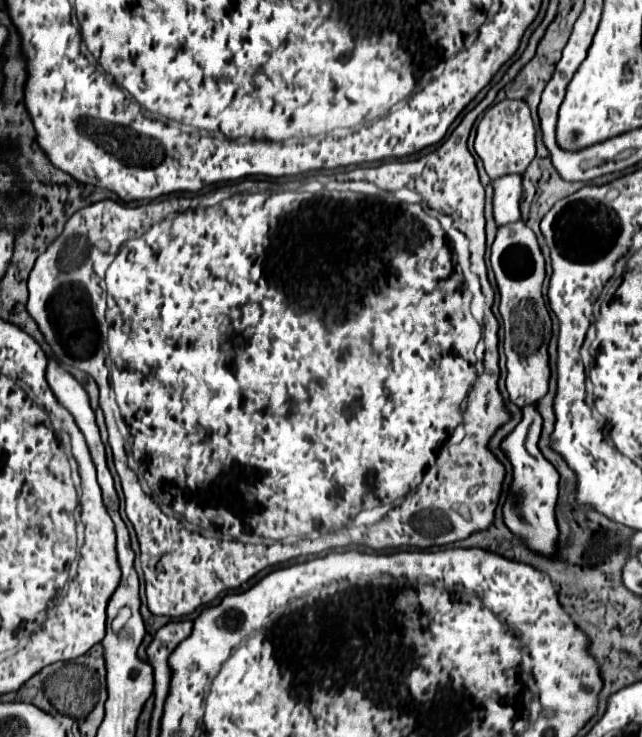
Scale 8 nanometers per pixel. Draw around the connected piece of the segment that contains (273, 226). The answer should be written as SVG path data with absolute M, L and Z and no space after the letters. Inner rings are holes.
M468 112L468 114L466 114L466 116L464 116L464 118L462 118L462 122L460 122L460 124L458 124L458 126L456 126L456 128L454 128L454 132L452 132L452 134L450 134L450 136L448 136L448 140L446 140L446 142L444 142L444 144L442 144L442 146L440 146L440 148L436 148L436 150L432 150L432 152L430 152L430 154L426 154L426 156L422 156L422 158L418 158L418 160L408 160L408 159L405 159L405 160L393 160L393 161L385 161L385 162L383 162L383 163L382 163L382 164L380 164L380 165L377 165L377 166L368 166L368 167L367 167L367 166L366 166L366 167L363 167L363 166L358 166L358 167L356 167L356 168L354 168L354 169L353 169L353 170L351 170L351 171L348 171L348 172L341 172L341 173L335 173L335 174L332 174L332 175L331 175L331 174L330 174L330 175L324 175L324 174L323 174L323 173L319 173L319 174L317 174L317 175L316 175L316 177L315 177L315 176L309 176L309 177L308 177L308 178L307 178L307 179L304 179L304 180L301 180L301 181L300 181L300 185L299 185L299 180L293 180L293 181L292 181L292 186L291 186L291 181L290 181L290 183L283 183L283 184L279 184L279 183L278 183L278 184L277 184L277 183L276 183L276 182L274 182L274 190L269 190L269 191L268 191L268 190L267 190L267 189L266 189L266 190L265 190L265 191L263 191L263 190L261 190L261 191L260 191L260 192L258 192L258 194L248 194L248 192L242 192L242 194L234 194L234 196L230 196L230 198L226 198L226 200L222 200L222 202L218 202L218 204L216 204L216 206L210 206L210 208L204 208L204 206L198 206L198 204L192 204L192 200L182 200L182 206L186 206L186 208L184 208L184 210L182 210L182 212L180 212L180 208L178 208L178 212L176 212L176 214L174 214L174 210L176 210L176 206L174 206L174 208L170 208L170 202L168 202L168 206L166 206L166 204L164 204L164 202L160 202L160 204L158 204L158 202L156 202L156 204L148 204L148 206L138 206L138 207L130 207L130 206L127 206L127 205L126 205L126 204L125 204L125 203L123 203L123 202L118 202L118 201L116 201L116 200L112 200L112 199L104 199L104 200L100 200L100 202L96 202L96 204L90 204L90 206L86 206L86 208L82 208L82 210L78 210L78 212L76 212L76 214L74 214L74 216L72 216L72 218L70 218L70 220L68 220L68 222L66 222L66 226L64 226L64 232L62 232L62 234L60 234L60 236L58 236L58 238L56 238L56 240L54 240L54 242L52 242L52 244L50 244L50 246L48 246L48 250L46 250L46 252L44 252L44 254L40 254L40 256L38 256L38 260L36 260L36 264L34 264L34 270L32 270L32 272L30 272L30 278L28 278L28 292L30 292L30 298L28 298L28 304L26 304L26 308L28 308L28 314L30 314L30 316L32 316L32 318L34 318L34 320L36 320L36 324L38 324L38 328L40 328L40 332L42 332L42 334L44 334L44 338L46 338L46 342L48 342L48 344L50 344L50 348L52 348L52 350L54 350L54 356L56 356L56 360L58 360L58 362L60 362L60 364L64 364L64 366L74 366L74 368L78 368L78 370L82 370L82 372L86 372L86 374L90 374L90 376L92 376L92 378L94 378L94 380L96 380L96 384L98 384L98 388L100 388L100 408L102 408L102 410L104 410L104 416L106 416L106 426L108 426L108 442L110 442L110 446L112 446L112 452L114 452L114 466L116 466L116 472L118 472L118 476L120 476L120 480L122 480L122 488L124 488L124 496L126 496L126 514L128 514L128 520L130 520L130 522L132 522L132 526L134 526L134 530L136 530L136 536L138 536L138 542L140 542L140 550L142 550L142 554L140 554L140 560L142 560L142 570L144 570L144 580L146 580L146 600L148 600L148 610L150 610L150 612L152 612L152 614L158 614L158 616L170 616L170 618L182 618L182 616L186 616L186 614L192 614L192 612L194 612L194 610L196 610L196 608L200 608L200 606L208 606L208 604L212 604L212 602L214 602L214 600L216 600L216 598L218 598L218 596L220 596L220 594L222 594L222 592L228 592L228 590L236 590L236 588L240 588L240 586L242 586L242 584L244 584L244 582L246 582L246 580L248 580L248 578L252 578L252 576L256 576L256 574L258 574L258 572L260 572L260 570L264 570L264 568L268 568L268 566L274 566L274 564L280 564L280 562L286 562L286 560L292 560L292 559L294 559L294 558L297 558L297 557L299 557L299 556L310 556L310 555L317 555L317 556L318 556L318 555L321 555L321 554L323 554L323 553L326 553L326 552L329 552L329 551L332 551L332 550L335 550L335 549L337 549L337 548L342 548L342 546L348 546L348 544L362 544L362 546L368 546L368 548L372 548L372 550L386 550L386 548L402 548L402 546L416 546L416 548L418 548L418 546L420 546L420 548L428 548L428 546L444 546L444 544L450 544L450 542L456 542L456 540L464 540L464 538L466 538L466 536L470 536L470 534L474 534L474 532L478 532L478 530L486 530L486 528L488 528L488 526L490 526L490 524L492 524L492 520L494 520L494 510L496 510L496 504L498 504L498 496L500 496L500 486L502 486L502 478L504 478L504 466L502 466L502 464L500 464L500 462L498 462L498 460L496 460L496 458L494 458L494 454L490 454L490 452L488 452L488 448L486 448L486 444L488 444L488 438L490 438L490 436L492 436L492 434L494 434L494 432L496 432L496 428L498 428L498 426L502 426L502 424L504 424L504 422L506 422L506 420L508 420L508 412L506 412L506 408L504 408L504 404L502 404L502 396L500 396L500 392L498 392L498 374L500 374L500 368L498 368L498 330L499 330L499 325L498 325L498 320L496 320L496 316L494 316L494 314L492 314L492 310L490 310L490 306L492 306L492 288L490 288L490 282L488 282L488 276L486 276L486 264L484 264L484 248L486 248L486 236L484 236L484 224L486 224L486 222L484 222L484 188L482 188L482 184L480 184L480 180L478 180L478 170L476 170L476 164L474 164L474 158L472 158L472 154L470 154L470 150L468 150L468 134L470 134L470 128L472 128L472 124L474 124L474 120L476 120L476 112ZM320 190L338 190L338 192L340 192L340 194L352 194L352 196L350 196L350 198L344 198L344 196L338 196L338 192L328 192L328 196L318 196L318 194L320 194ZM408 203L425 203L425 204L428 204L428 208L434 208L434 210L444 210L444 212L446 212L446 214L448 214L448 216L452 216L452 220L454 220L454 226L456 226L456 228L458 228L458 230L460 230L460 232L464 232L464 236L466 236L466 238L468 238L468 240L470 240L470 262L472 262L472 272L476 272L476 274L478 274L478 276L480 276L480 280L482 280L482 292L484 292L484 296L486 296L486 302L485 302L485 303L486 303L486 304L488 304L488 308L486 308L486 314L484 314L484 326L482 326L482 328L484 328L484 338L481 338L481 340L480 340L480 324L478 324L478 322L476 322L476 320L474 320L474 316L472 316L472 312L470 312L470 300L472 300L472 294L470 294L470 290L466 290L466 286L464 286L464 282L462 282L462 276L458 276L458 274L456 274L456 256L454 256L454 250L452 250L452 244L450 244L450 240L448 240L448 236L446 236L446 232L444 232L444 230L442 230L442 226L440 226L440 222L438 222L438 220L436 220L436 218L432 218L432 216L428 216L428 214L426 214L426 212L424 212L424 210L422 210L422 206L420 206L420 204L408 204ZM144 224L150 224L150 228L148 228L148 230L146 230L146 232L144 232L144 234L142 234L142 236L136 236L136 238L130 238L130 236L132 236L132 234L140 234L140 230L138 230L138 228L144 228ZM104 272L106 272L106 284L108 284L108 312L106 312L106 292L104 292L104 286L102 286L102 278L104 278ZM104 312L106 312L106 320L108 320L108 324L110 324L110 330L108 330L108 346L110 346L110 357L109 357L109 348L106 348L106 342L104 342L104 338L102 338L102 332L100 332L100 326L102 326L102 322L104 322ZM394 348L396 348L396 350L398 350L398 348L400 348L400 356L396 356L396 358L394 358ZM107 358L110 358L110 360L112 360L112 368L111 368L111 367L110 367L110 368L109 368L109 369L110 369L110 379L109 379L109 382L108 382L108 366L106 366L106 359L107 359ZM466 394L468 394L468 397L467 397L467 400L466 400L466 410L464 410L464 422L462 422L462 402L464 402L464 398L466 398ZM454 424L456 424L456 426L457 426L457 427L456 427L456 428L455 428L455 429L461 429L461 432L465 432L465 430L466 430L466 436L464 436L464 440L462 440L462 442L460 442L460 444L458 444L458 446L450 446L450 460L448 460L448 462L446 462L446 458L448 458L448 457L449 457L449 451L448 451L448 447L447 447L447 446L446 446L446 445L444 445L444 446L443 446L443 447L441 447L441 449L440 449L440 446L442 446L442 444L444 444L444 442L446 442L446 440L448 440L448 438L450 438L450 436L452 436L452 432L454 432ZM127 431L128 431L128 434L129 434L129 436L130 436L130 440L131 440L131 448L130 448L130 455L129 455L129 456L128 456L128 450L126 450L126 446L124 446L124 440L125 440L125 434L126 434L126 432L127 432ZM141 480L146 480L146 482L148 482L148 484L150 484L150 488L152 488L152 490L154 490L154 494L158 494L158 498L160 498L160 500L162 500L162 502L164 502L164 504L166 504L166 506L170 506L170 508L172 508L172 510L174 510L174 512L176 512L176 514L178 514L178 516L182 516L182 518L186 518L186 520L188 520L188 522L194 522L194 524L198 524L198 526L202 526L202 528L207 528L207 529L206 529L206 530L205 530L205 534L202 534L202 533L201 533L201 532L200 532L200 531L198 531L198 530L196 530L196 531L190 531L190 530L186 530L186 528L184 528L184 526L182 526L182 522L180 522L180 520L178 520L178 518L177 518L177 517L175 517L175 515L174 515L174 514L171 514L171 513L164 513L164 512L162 512L162 510L160 510L160 503L159 503L159 499L158 499L158 501L155 501L155 499L154 499L154 497L153 497L153 496L152 496L152 495L151 495L151 494L150 494L150 493L147 493L147 492L145 492L145 491L144 491L144 490L142 490L142 486L141 486ZM400 496L402 496L402 500L400 500L400 506L396 506L396 508L392 508L392 510L390 510L390 512L388 512L388 514L386 514L386 518L382 518L382 520L380 520L380 522L376 522L376 524L372 524L372 526L368 526L368 528L366 528L366 526L364 526L364 528L359 528L359 526L358 526L358 524L354 524L354 516L356 516L356 514L358 514L358 512L360 512L360 510L364 510L364 504L366 504L366 508L372 508L372 506L380 506L380 504L390 504L390 502L394 502L394 500L398 500L398 498L400 498ZM464 506L466 506L466 508L468 508L468 510L470 510L470 516L466 516L466 514L464 514L464 512L462 512L462 508L464 508ZM212 510L218 510L218 512L224 512L224 516L228 516L228 518L224 518L224 520L218 520L218 518L216 518L216 520L214 520L214 518L208 518L208 520L200 520L200 516L206 516L206 514L210 514L210 512L212 512Z

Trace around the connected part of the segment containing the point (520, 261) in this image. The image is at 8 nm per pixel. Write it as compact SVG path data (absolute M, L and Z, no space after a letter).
M524 224L500 226L492 244L492 270L500 290L500 314L504 320L504 354L506 354L506 388L510 402L518 408L534 404L548 392L548 342L552 336L552 322L542 298L544 256L536 242L536 234Z

